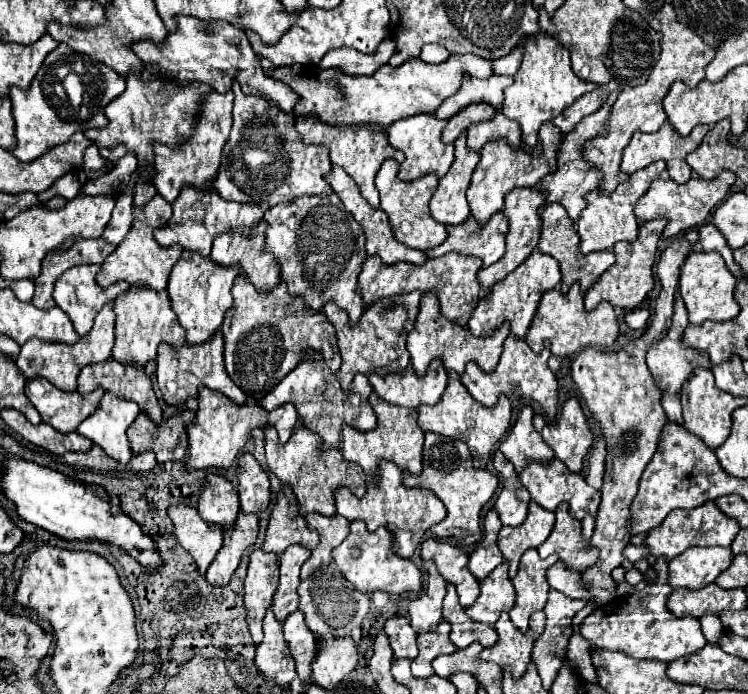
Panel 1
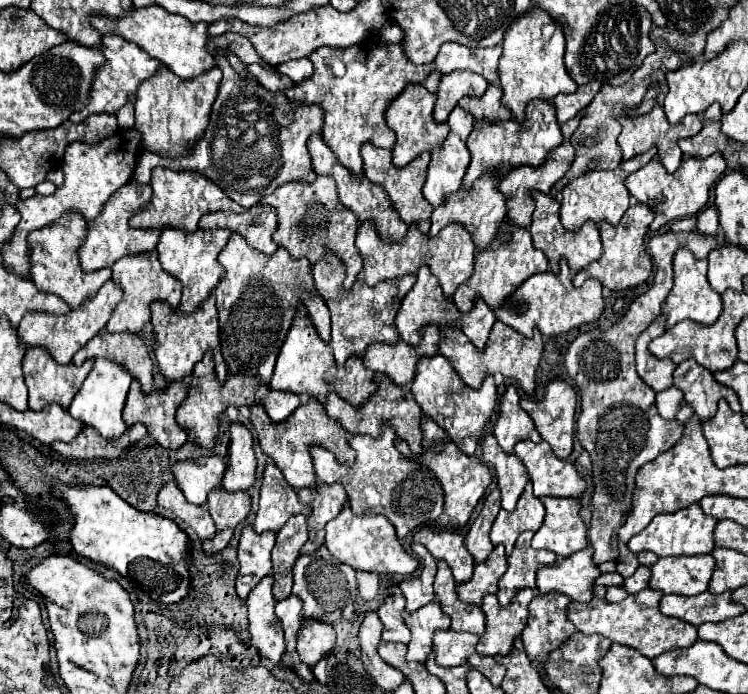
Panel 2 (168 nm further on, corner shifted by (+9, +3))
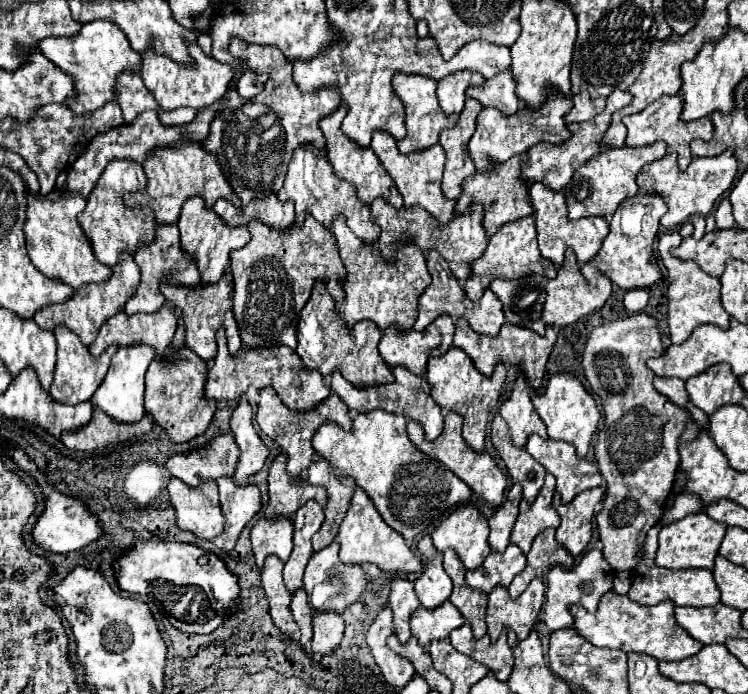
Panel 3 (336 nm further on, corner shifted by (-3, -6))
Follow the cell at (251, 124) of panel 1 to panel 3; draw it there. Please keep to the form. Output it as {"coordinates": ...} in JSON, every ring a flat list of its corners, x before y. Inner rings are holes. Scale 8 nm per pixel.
{"coordinates":[[232,38,230,52,232,56,246,60,246,66,250,70,258,70,270,76,264,92,252,100,244,100,232,88,226,96,228,102,222,108,222,114,212,120,210,134,204,140,204,148,220,158,220,166,244,206,252,198,262,198,278,192,284,182,292,152,302,142,312,142,316,148,326,146,318,122,332,112,332,106,336,108,336,102,340,104,340,94,336,92,336,88,322,88,320,92,308,94,300,92,292,78,292,62,284,60,284,54,278,48,248,44,240,38]]}

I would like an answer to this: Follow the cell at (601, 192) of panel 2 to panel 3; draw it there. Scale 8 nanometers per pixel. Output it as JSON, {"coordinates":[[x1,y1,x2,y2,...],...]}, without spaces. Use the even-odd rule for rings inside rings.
{"coordinates":[[656,140,644,148,628,148,626,144,620,148,608,148,600,152,598,156,590,158,584,166,580,166,572,180,568,182,568,188,564,188,566,204,568,204,568,218,580,220,586,216,608,216,614,214,622,200,632,198,638,194,636,174,644,164,650,164,654,160,660,160,668,152,668,146,662,140]]}

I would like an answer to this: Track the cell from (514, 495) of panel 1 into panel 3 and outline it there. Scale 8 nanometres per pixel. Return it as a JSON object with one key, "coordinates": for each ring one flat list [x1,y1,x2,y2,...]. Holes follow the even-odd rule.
{"coordinates":[[498,412,494,414,490,436,492,436,494,448,500,452,502,460,508,468,508,474,512,476,512,480,516,484,520,484,524,488,524,498,532,504,532,500,536,500,536,496,544,484,546,470,540,466,540,462,536,462,526,452,526,448,516,448,512,444,512,438,508,436,508,424,504,424,504,418]]}

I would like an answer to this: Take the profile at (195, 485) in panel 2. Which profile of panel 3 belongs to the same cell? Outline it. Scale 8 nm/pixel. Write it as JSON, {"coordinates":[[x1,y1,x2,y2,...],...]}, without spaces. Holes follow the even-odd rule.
{"coordinates":[[218,434,214,436,206,446,198,448,198,450,192,450,192,452,186,452,186,454,174,454,166,460,166,468,172,476,180,478,182,482,186,482,188,486,196,488,200,484,200,480,216,480,220,476,232,476,234,470,236,470,236,462,238,462,238,448,236,448,236,442,232,438,232,434]]}

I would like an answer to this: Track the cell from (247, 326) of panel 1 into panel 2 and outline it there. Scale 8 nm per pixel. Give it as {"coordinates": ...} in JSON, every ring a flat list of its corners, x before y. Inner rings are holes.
{"coordinates":[[232,233,232,237,230,237,226,249,220,253,218,261,224,265,226,277,220,281,214,295,216,295,218,315,220,315,220,349,222,349,222,355,224,355,230,375,252,375,252,377,258,377,264,385,270,381,274,363,276,363,276,355,292,327,292,317,298,311,298,303,304,303,304,307,308,309,308,317,312,319,312,325,316,327,316,333,320,335,320,339,324,339,324,343,330,343,330,313,328,313,324,299,320,295,316,295,312,271,310,271,306,259,294,261,288,255,288,251,282,247,274,255,264,255,264,253,248,247,248,243,242,235]]}

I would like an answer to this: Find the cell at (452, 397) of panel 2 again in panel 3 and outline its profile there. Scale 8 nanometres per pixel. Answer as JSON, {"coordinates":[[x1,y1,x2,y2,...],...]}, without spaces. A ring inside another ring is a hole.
{"coordinates":[[452,346,446,354,432,356,428,360,426,368,426,378,432,384,432,398,442,410,454,410,460,416,464,416,464,440,468,442,470,448,474,450,484,450,486,438,486,426,488,426,488,414,490,408,498,404,500,398,500,388,506,378,506,368,504,364,498,364,492,376,484,376,476,372,476,366,472,364,472,358,460,348]]}

